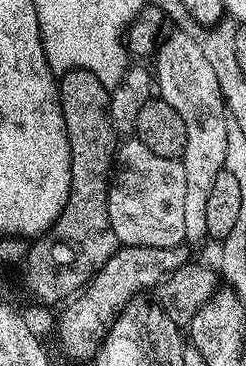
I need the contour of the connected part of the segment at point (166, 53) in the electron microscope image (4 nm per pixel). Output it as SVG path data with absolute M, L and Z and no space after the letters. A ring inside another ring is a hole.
M178 31L175 35L168 36L161 42L156 52L158 59L158 75L156 71L156 91L176 113L180 113L180 121L184 121L186 130L186 148L182 154L182 164L184 165L184 229L186 230L185 242L198 243L201 239L207 238L206 230L208 225L205 221L206 206L208 197L212 190L212 185L216 181L216 173L224 170L225 154L228 148L228 112L226 103L220 93L220 85L216 81L216 73L211 68L208 57L204 57L204 49L197 38Z

